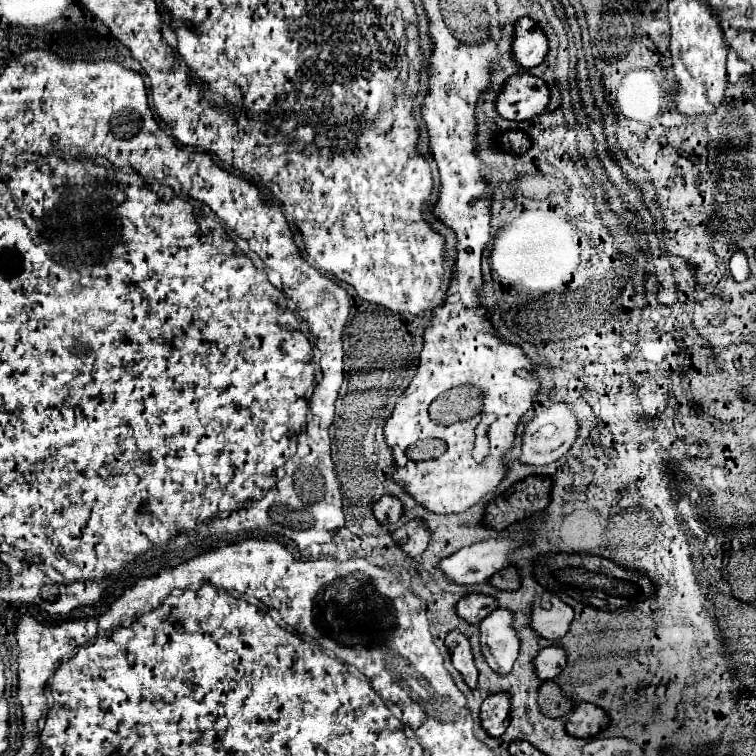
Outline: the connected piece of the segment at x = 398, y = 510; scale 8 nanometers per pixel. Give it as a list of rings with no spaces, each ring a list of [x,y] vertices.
[[[384,495],[372,505],[372,513],[380,523],[398,523],[402,517],[402,503],[390,495]]]

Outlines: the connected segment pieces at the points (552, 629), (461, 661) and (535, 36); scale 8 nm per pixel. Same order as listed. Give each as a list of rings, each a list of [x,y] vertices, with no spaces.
[[[544,593],[542,597],[532,601],[530,613],[530,627],[538,637],[548,641],[556,641],[566,635],[568,625],[574,617],[574,611],[562,603],[554,593]]]
[[[452,631],[448,633],[446,637],[446,647],[450,647],[452,643],[456,643],[454,649],[450,649],[450,655],[452,655],[452,665],[462,673],[466,685],[470,689],[476,689],[476,679],[478,679],[478,669],[474,665],[474,659],[472,659],[472,653],[470,653],[470,643],[464,635]]]
[[[522,17],[514,23],[514,41],[512,41],[514,61],[522,69],[532,69],[540,65],[548,53],[548,39],[540,29],[534,29],[534,21]]]

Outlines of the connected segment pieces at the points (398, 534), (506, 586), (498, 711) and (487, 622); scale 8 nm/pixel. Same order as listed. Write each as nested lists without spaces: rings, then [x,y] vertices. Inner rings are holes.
[[[408,521],[406,525],[402,525],[400,529],[394,531],[392,539],[400,545],[400,549],[408,555],[408,557],[418,557],[426,545],[428,545],[428,527],[422,521]]]
[[[502,569],[500,573],[494,573],[488,583],[496,589],[502,589],[502,591],[516,591],[520,587],[520,577],[518,577],[518,571],[516,569]]]
[[[498,693],[490,695],[480,709],[480,719],[482,719],[482,729],[490,737],[500,737],[510,721],[510,709],[508,709],[508,695]]]
[[[496,609],[480,623],[480,649],[488,667],[500,675],[508,675],[518,657],[520,641],[512,629],[512,613]]]

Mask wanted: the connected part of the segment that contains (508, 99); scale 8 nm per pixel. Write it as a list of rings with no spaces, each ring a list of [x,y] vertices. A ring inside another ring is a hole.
[[[522,73],[504,81],[494,105],[502,119],[528,121],[548,105],[548,99],[548,85],[530,73]]]

